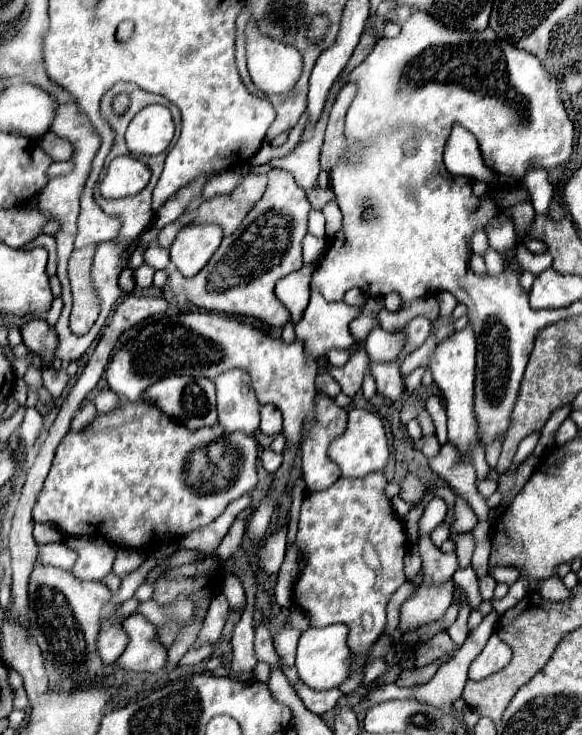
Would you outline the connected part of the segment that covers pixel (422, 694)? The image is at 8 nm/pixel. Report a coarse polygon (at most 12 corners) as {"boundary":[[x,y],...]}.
{"boundary":[[493,610],[425,686],[385,684],[371,702],[413,698],[437,708],[453,706],[467,668],[483,650],[499,614]]}

